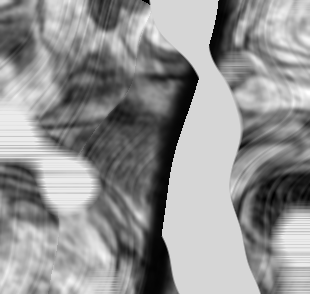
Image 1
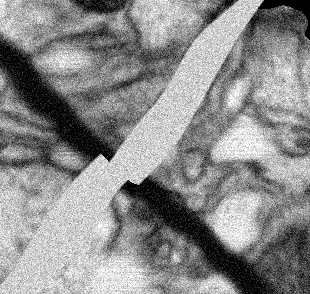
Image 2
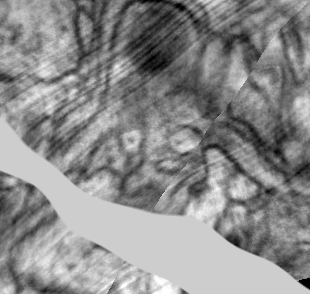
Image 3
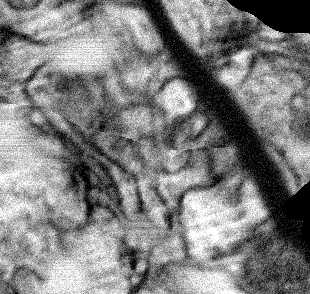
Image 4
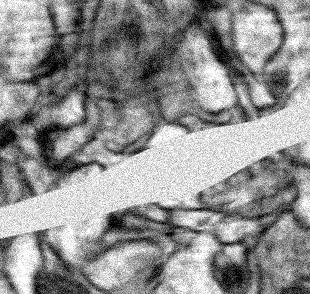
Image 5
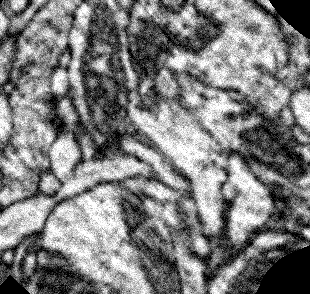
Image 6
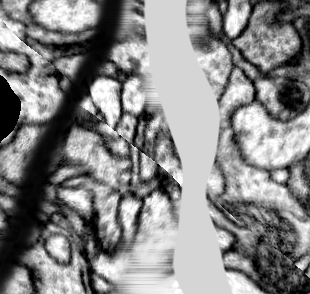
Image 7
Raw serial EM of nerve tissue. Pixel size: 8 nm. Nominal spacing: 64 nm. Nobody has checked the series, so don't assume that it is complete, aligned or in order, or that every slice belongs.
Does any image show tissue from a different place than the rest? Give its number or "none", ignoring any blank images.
6

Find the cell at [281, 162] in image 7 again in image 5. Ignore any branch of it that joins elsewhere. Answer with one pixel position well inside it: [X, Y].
[188, 266]

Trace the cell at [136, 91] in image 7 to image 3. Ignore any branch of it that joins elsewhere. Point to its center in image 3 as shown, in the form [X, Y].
[243, 156]

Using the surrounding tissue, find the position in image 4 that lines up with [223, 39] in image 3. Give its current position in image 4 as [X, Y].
[101, 20]

